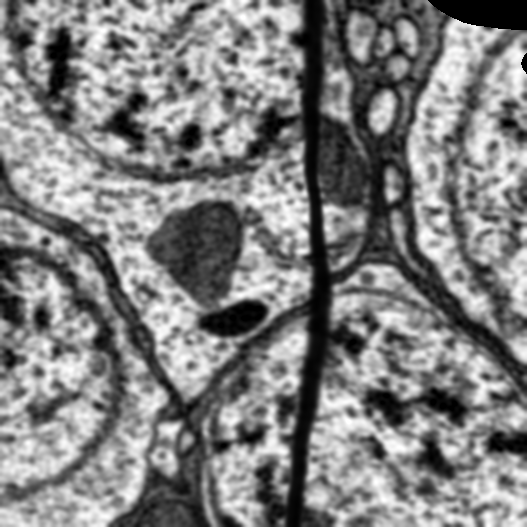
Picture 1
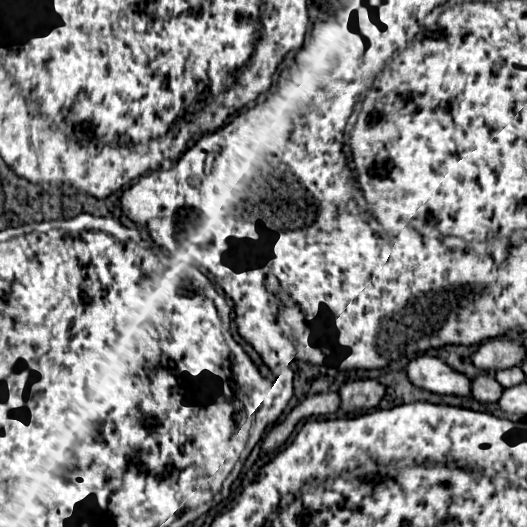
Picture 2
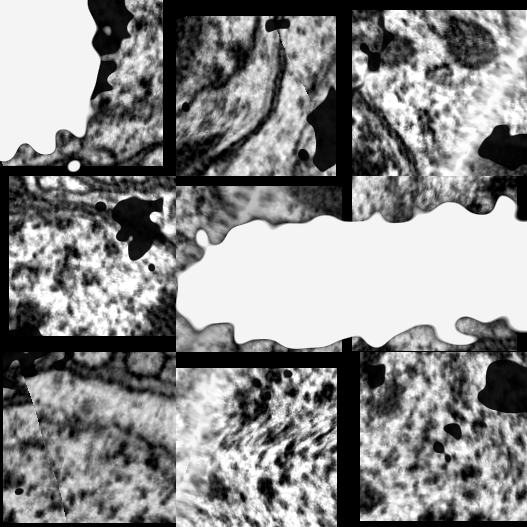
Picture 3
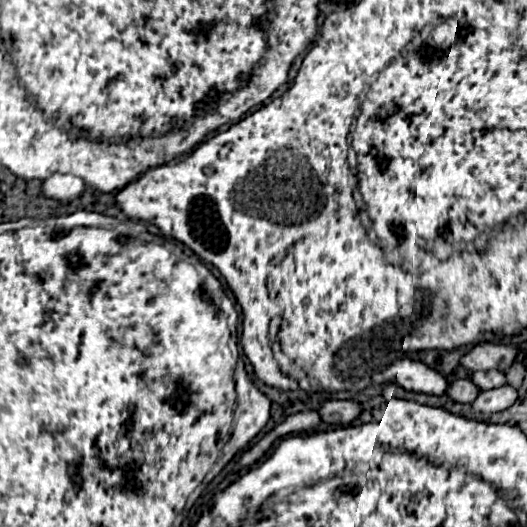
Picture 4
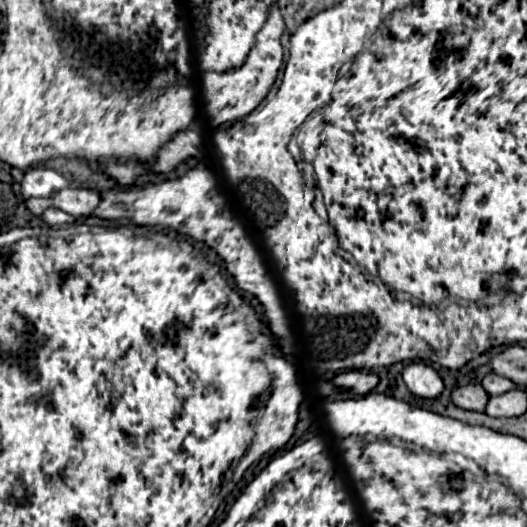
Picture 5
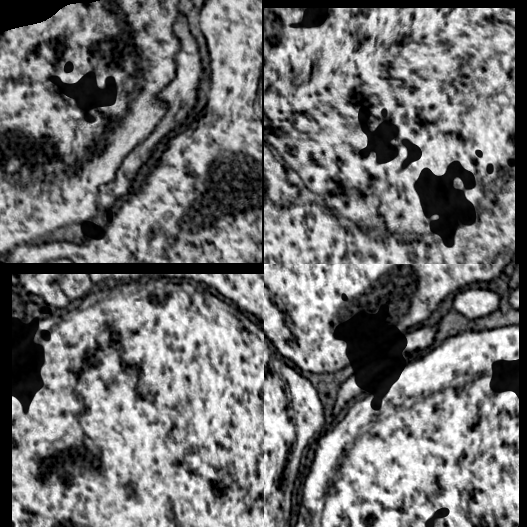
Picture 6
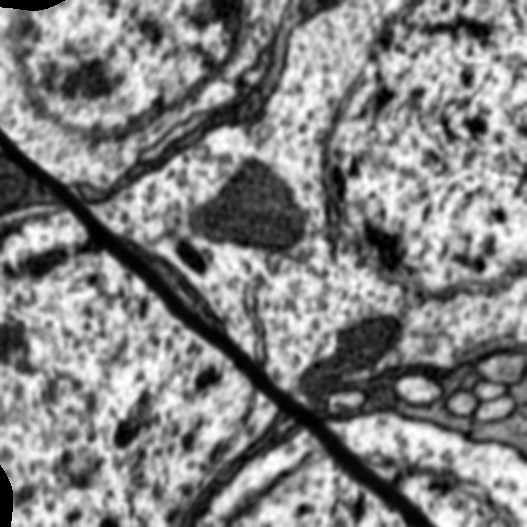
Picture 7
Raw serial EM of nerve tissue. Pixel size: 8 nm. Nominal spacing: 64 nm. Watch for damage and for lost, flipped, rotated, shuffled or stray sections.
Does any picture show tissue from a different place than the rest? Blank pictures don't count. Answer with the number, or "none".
none

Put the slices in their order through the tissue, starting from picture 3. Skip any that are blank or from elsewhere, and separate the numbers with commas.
3, 5, 6, 7, 1, 4, 2

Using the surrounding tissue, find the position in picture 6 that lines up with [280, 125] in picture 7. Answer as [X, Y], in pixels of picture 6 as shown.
[223, 103]

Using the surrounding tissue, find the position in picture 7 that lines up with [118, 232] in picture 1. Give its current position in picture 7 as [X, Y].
[270, 128]

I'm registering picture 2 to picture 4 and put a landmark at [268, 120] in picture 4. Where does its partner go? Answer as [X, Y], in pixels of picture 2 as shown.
[250, 129]

